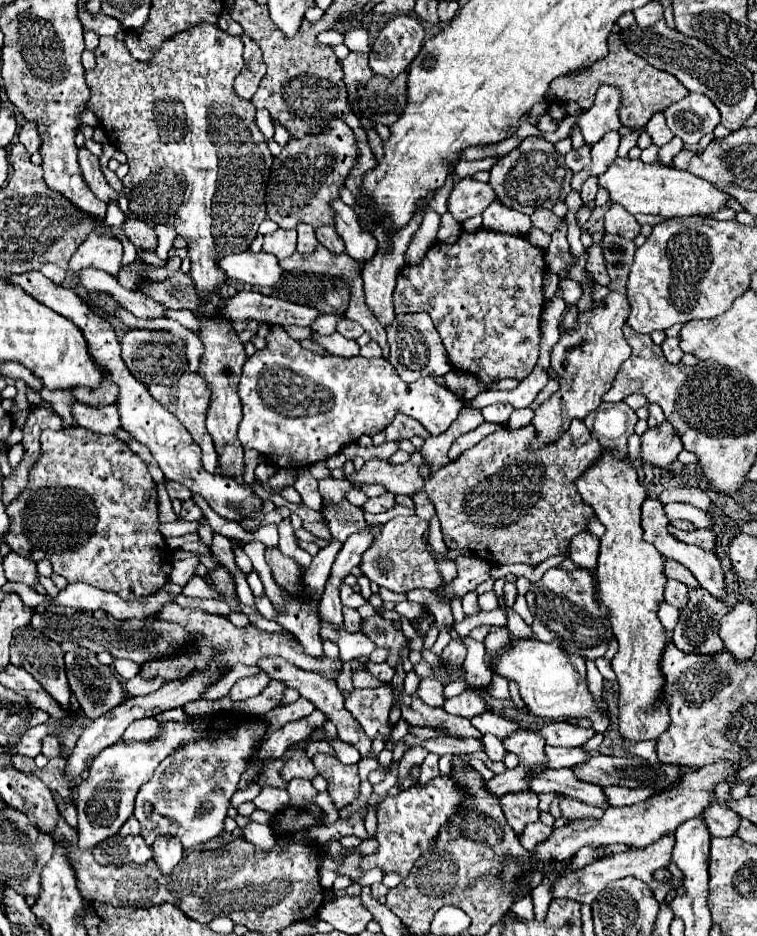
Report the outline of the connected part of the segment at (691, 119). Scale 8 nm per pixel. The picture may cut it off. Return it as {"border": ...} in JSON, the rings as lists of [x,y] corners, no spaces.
{"border":[[[691,92],[685,100],[669,106],[663,114],[667,118],[669,130],[685,144],[697,144],[721,122],[715,104],[707,96],[695,92]]]}

